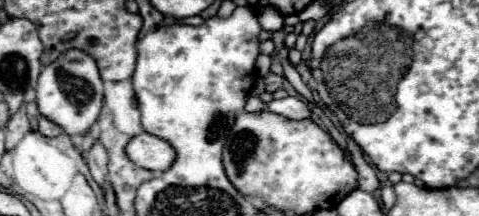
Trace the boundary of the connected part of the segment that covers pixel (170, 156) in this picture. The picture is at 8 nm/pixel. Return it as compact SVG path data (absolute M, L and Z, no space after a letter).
M147 132L133 136L125 146L125 152L133 164L147 168L155 174L165 172L175 160L175 150L171 148L171 144Z

